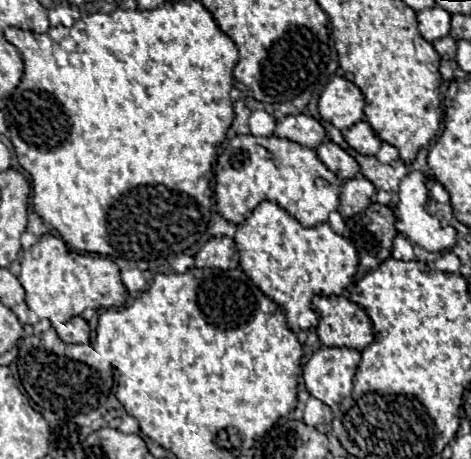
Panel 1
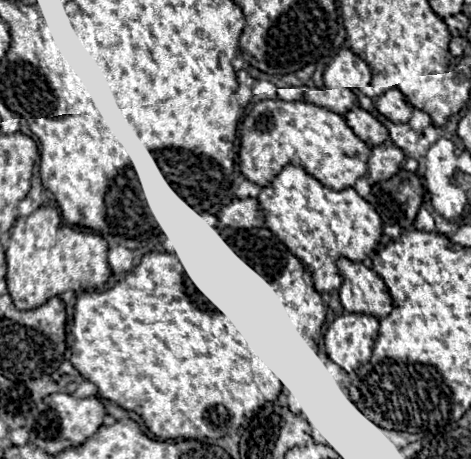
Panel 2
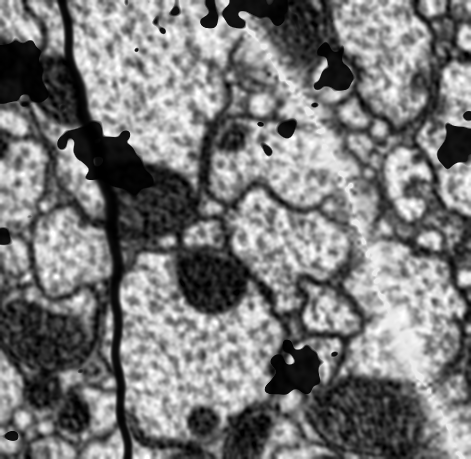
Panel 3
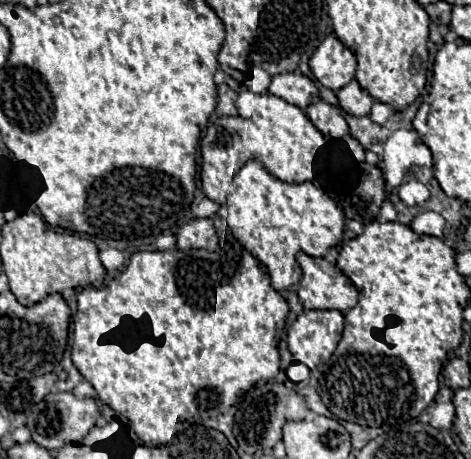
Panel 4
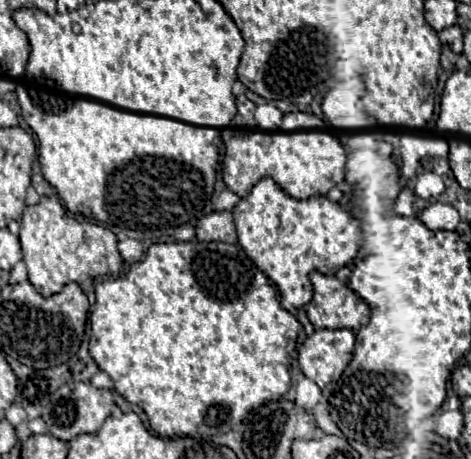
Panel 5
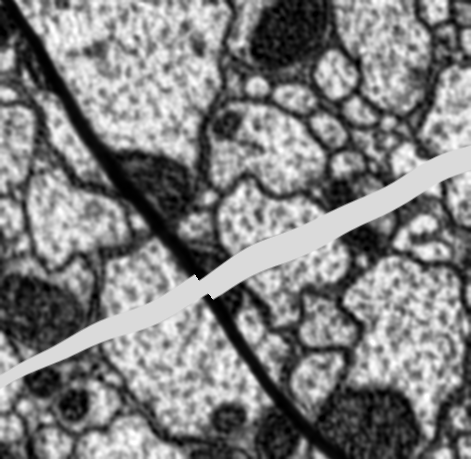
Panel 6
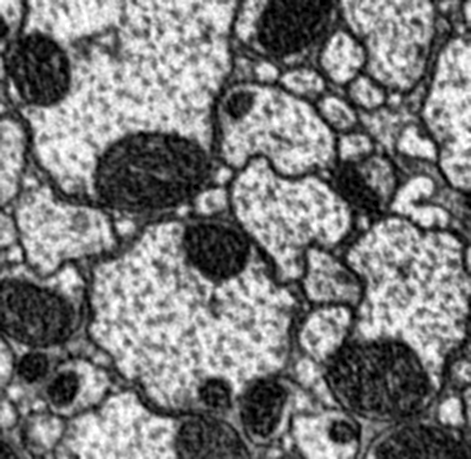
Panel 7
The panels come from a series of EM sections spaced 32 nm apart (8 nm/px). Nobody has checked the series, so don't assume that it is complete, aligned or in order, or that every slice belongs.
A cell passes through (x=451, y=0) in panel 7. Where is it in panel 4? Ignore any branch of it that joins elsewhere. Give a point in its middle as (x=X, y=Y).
(x=440, y=12)

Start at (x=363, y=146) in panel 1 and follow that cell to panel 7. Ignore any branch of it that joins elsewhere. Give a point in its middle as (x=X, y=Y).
(x=363, y=92)

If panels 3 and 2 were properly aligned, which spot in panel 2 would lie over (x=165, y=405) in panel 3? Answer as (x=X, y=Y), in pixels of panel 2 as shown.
(x=177, y=400)

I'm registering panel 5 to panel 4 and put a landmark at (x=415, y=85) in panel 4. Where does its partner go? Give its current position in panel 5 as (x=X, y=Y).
(x=423, y=117)

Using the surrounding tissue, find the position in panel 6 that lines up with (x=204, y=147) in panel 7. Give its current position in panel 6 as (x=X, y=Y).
(x=193, y=167)

